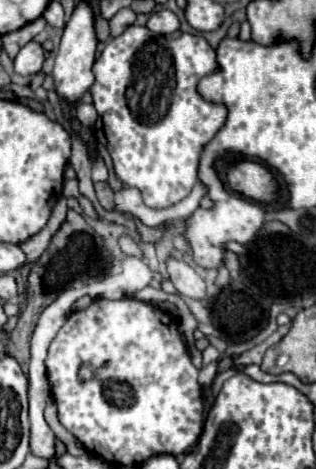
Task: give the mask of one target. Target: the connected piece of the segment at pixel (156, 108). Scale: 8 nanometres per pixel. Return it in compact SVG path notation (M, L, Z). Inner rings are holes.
M131 25L119 37L111 39L93 65L95 83L91 85L91 95L99 113L97 137L113 159L115 175L125 187L139 189L145 205L151 209L171 207L191 193L197 183L199 157L227 119L225 105L209 103L197 91L201 77L215 71L219 71L215 49L205 41L205 37L181 31L157 35L139 25Z

